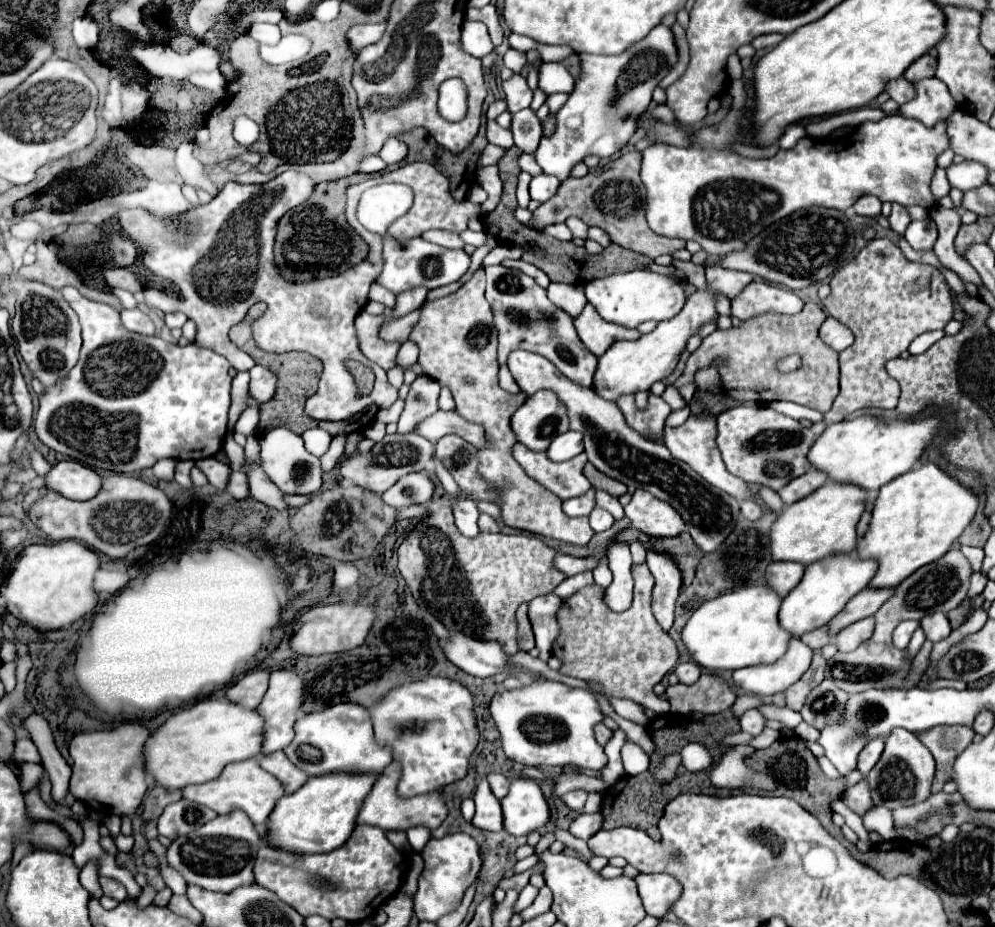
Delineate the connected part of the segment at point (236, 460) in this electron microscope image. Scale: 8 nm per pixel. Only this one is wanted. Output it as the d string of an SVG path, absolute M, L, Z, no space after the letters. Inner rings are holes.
M232 433L226 437L222 449L228 455L228 459L232 461L230 463L230 469L232 471L242 471L242 467L244 467L244 449L234 441L234 435Z

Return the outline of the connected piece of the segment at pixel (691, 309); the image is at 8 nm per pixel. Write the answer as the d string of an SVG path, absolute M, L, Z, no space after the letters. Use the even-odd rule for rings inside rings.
M706 267L706 289L698 289L690 303L682 307L682 311L668 321L660 321L656 329L648 335L638 337L636 341L616 341L610 345L610 349L600 357L598 369L594 375L594 385L596 393L608 401L616 401L620 395L626 393L638 393L638 391L648 391L654 381L666 379L678 365L678 359L682 351L686 349L688 339L704 325L716 323L718 321L718 311L716 311L716 295L724 295L726 299L736 299L740 291L752 281L750 273L742 271L728 271L722 267Z

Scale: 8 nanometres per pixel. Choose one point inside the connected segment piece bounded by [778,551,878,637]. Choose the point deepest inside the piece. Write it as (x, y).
(827, 586)

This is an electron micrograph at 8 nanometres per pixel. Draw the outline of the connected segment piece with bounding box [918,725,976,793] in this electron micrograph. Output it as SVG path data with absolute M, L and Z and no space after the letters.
M950 725L950 727L934 727L926 733L918 733L922 743L930 749L930 753L936 759L936 777L932 783L932 793L942 791L944 783L950 781L950 771L954 765L954 759L972 743L974 739L972 727L962 725Z

